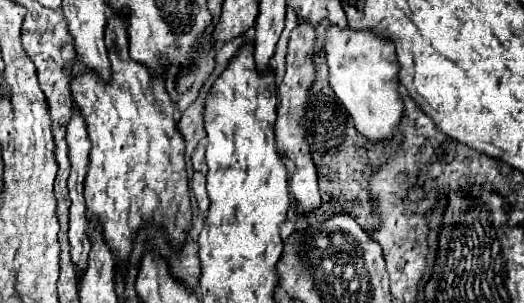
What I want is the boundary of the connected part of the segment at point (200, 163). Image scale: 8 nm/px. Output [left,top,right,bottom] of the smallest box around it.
[192,143,208,175]

